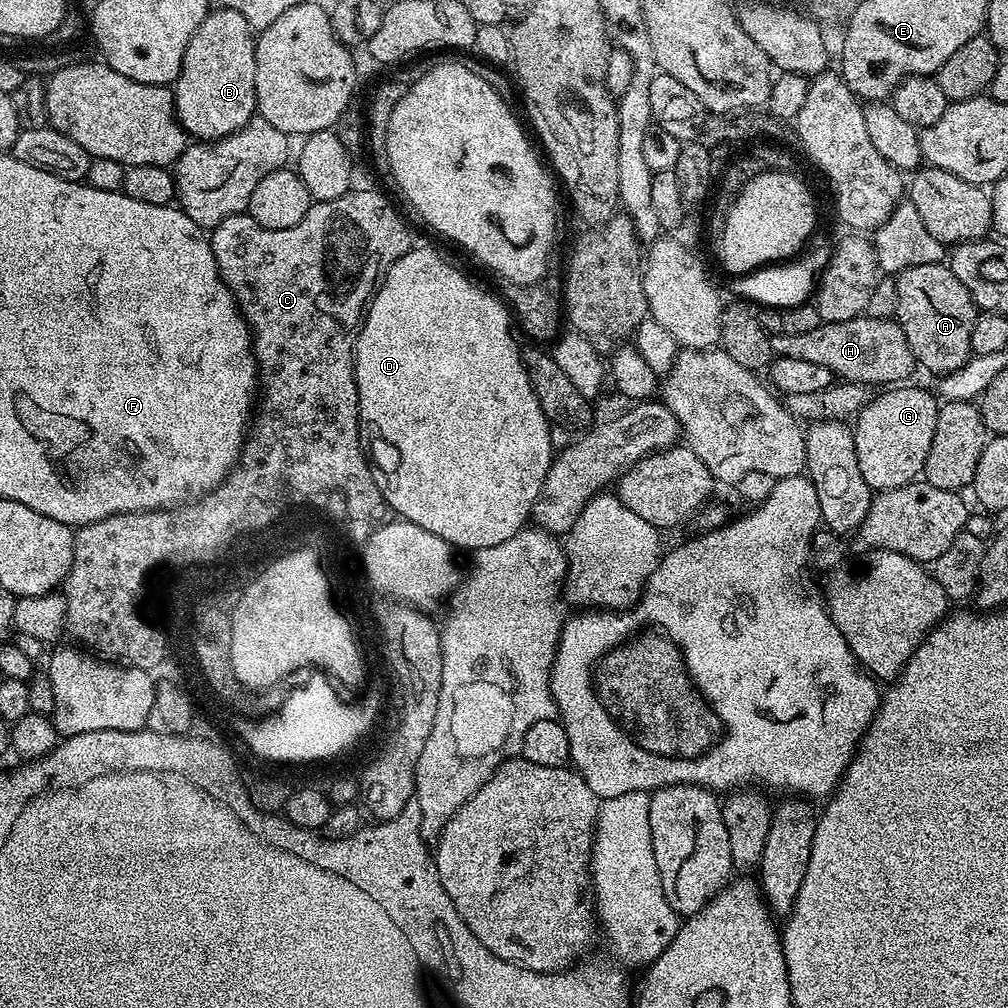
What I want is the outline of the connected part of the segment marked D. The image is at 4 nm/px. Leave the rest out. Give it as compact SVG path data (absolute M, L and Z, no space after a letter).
M413 246L405 256L398 258L398 262L390 266L390 270L381 279L380 287L376 289L376 295L372 297L365 311L356 337L354 359L361 421L365 425L373 424L377 434L390 447L396 448L397 454L400 455L400 461L396 464L396 477L392 480L392 489L389 487L386 492L390 506L398 515L404 515L412 526L422 526L422 530L438 534L438 538L445 545L453 544L456 548L468 548L467 550L498 546L498 542L514 538L514 534L518 534L520 529L529 523L532 508L544 488L546 474L550 470L554 455L550 442L550 421L543 413L532 389L531 378L524 365L522 348L516 345L516 340L512 337L513 317L505 301L501 300L483 292L470 277L463 276L446 257L439 256L434 249Z

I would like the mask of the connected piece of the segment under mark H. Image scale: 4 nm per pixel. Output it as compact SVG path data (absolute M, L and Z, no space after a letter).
M870 315L855 316L846 322L821 323L806 334L769 335L770 346L776 356L802 358L802 362L815 362L826 366L835 377L850 384L869 386L896 386L918 365L902 332L902 326L895 319L874 318Z

